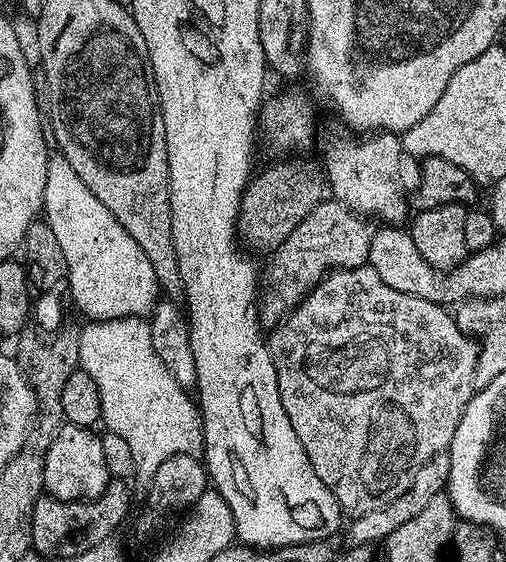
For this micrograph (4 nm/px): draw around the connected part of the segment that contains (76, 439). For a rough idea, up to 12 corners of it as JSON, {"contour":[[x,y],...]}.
{"contour":[[62,425],[45,453],[44,493],[88,502],[109,486],[92,429]]}

